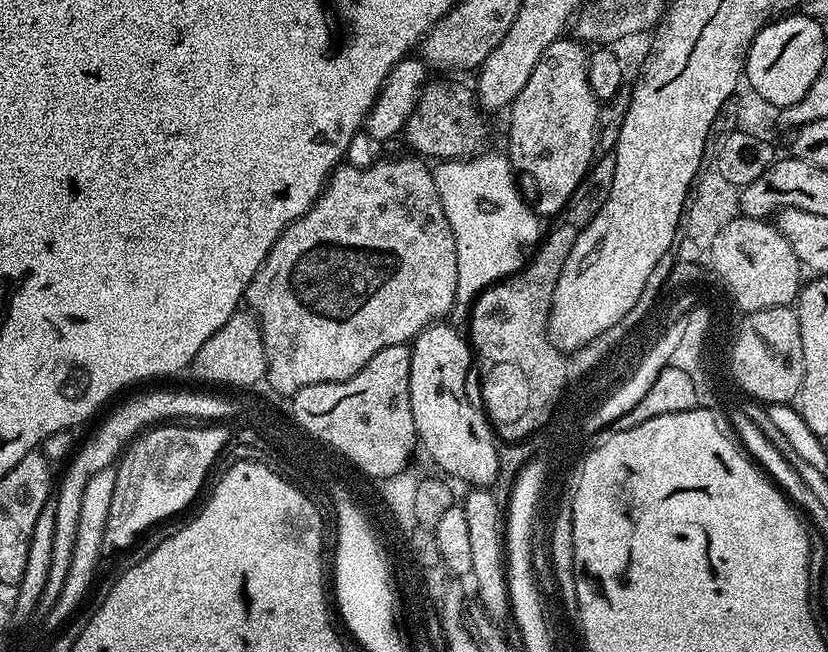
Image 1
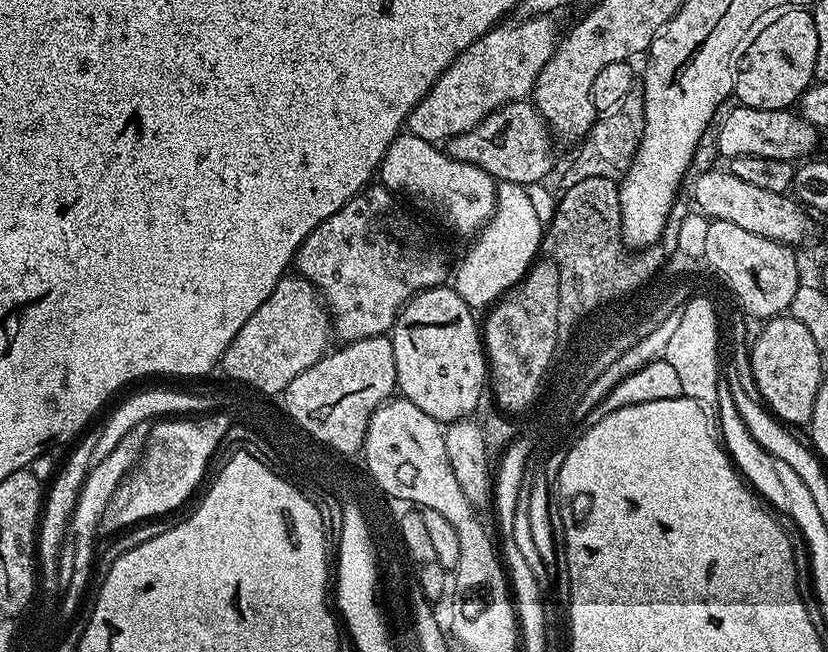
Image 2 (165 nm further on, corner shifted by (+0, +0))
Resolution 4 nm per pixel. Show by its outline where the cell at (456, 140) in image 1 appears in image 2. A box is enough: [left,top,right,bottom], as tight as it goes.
[446,100,554,186]

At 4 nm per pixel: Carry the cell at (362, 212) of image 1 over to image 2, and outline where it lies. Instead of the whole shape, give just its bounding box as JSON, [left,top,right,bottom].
[294,186,450,342]

